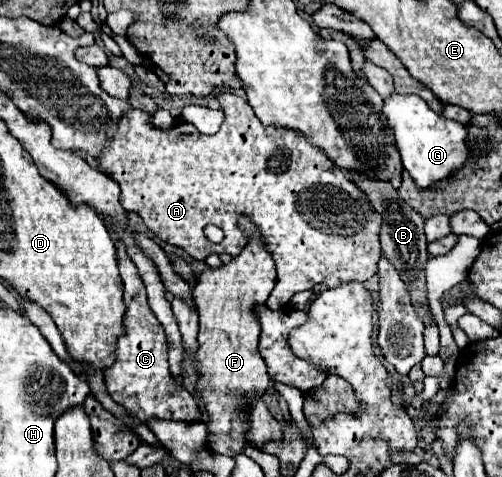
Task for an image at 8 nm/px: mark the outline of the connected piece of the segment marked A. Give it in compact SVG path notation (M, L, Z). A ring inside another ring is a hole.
M222 91L222 93L216 95L216 99L218 99L218 103L220 103L220 107L222 107L222 111L224 111L224 115L226 115L226 119L224 119L220 131L214 133L214 135L202 135L202 133L198 133L196 127L190 125L190 123L176 123L174 127L160 131L160 129L148 125L150 115L146 115L146 111L140 111L140 109L134 109L134 111L130 111L130 113L126 113L126 115L122 117L120 127L118 127L118 131L114 133L112 145L102 153L102 157L96 157L96 161L102 165L102 169L106 171L106 175L118 181L118 185L120 185L120 203L122 203L122 207L124 207L126 211L136 211L136 213L144 219L146 227L148 227L150 231L154 231L162 241L166 241L166 243L170 243L170 245L176 245L176 247L182 247L182 249L184 249L190 257L194 257L194 259L206 259L210 253L228 253L228 255L232 255L232 257L238 255L240 249L242 249L242 229L234 223L234 219L236 219L238 213L250 215L252 221L254 221L256 225L260 225L260 231L262 231L262 237L264 237L264 241L266 241L266 247L268 247L268 251L272 253L272 257L274 257L274 261L276 261L276 269L278 269L276 287L274 287L274 291L270 293L270 297L268 297L268 301L266 301L266 305L268 305L270 309L282 309L282 307L286 307L288 301L292 299L292 295L296 295L298 291L312 289L312 287L318 285L318 283L324 283L324 285L328 285L328 287L336 287L336 285L340 285L340 283L344 283L344 281L366 281L366 279L370 279L370 277L376 273L376 269L378 269L376 263L378 263L378 259L380 259L380 255L382 255L382 251L380 251L380 241L378 241L378 233L380 233L380 223L382 223L382 219L380 219L380 215L370 207L370 201L366 199L366 195L348 179L348 175L346 175L342 169L334 167L334 163L330 163L330 159L326 159L326 153L324 153L320 147L314 147L314 145L306 139L306 135L302 135L302 131L288 131L288 129L284 129L284 127L264 127L264 125L260 123L260 119L254 115L252 107L246 103L246 99L240 97L240 95L236 95L234 91ZM208 223L214 223L214 225L218 225L218 227L224 231L224 241L222 241L222 243L210 243L210 241L206 239L204 227L206 227Z

